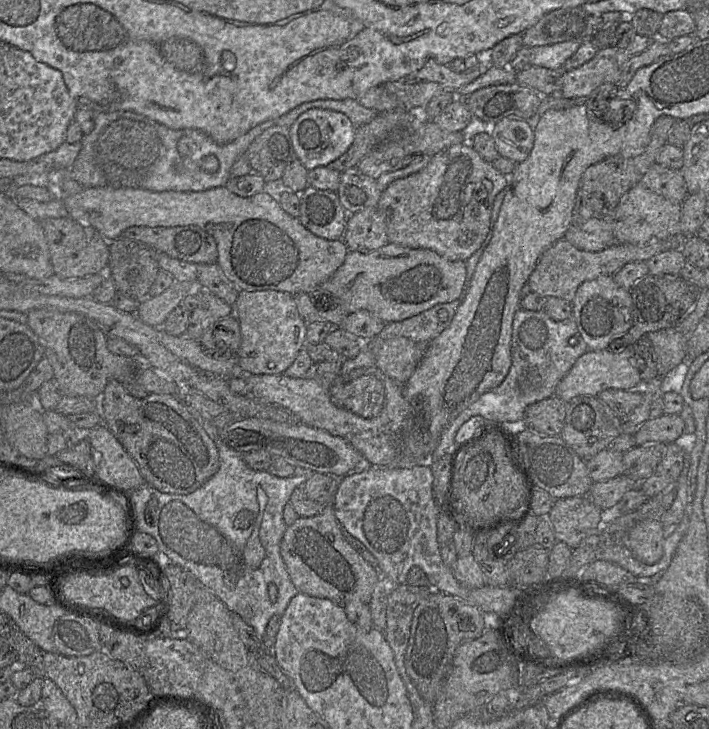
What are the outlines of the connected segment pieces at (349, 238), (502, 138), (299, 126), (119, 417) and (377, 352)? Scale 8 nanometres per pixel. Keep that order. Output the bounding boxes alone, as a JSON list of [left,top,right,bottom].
[[342,209,389,253],[489,118,534,164],[290,108,356,170],[99,380,219,495],[368,337,426,386]]

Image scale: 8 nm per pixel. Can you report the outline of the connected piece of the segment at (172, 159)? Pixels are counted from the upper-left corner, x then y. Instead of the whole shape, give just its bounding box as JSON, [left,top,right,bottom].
[140,120,274,192]

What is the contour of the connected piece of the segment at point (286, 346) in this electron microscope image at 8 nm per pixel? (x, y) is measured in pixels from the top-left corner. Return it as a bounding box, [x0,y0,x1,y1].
[233,290,307,375]

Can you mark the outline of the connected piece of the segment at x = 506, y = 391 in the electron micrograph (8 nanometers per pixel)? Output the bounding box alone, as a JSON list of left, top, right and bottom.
[430,307,588,461]

